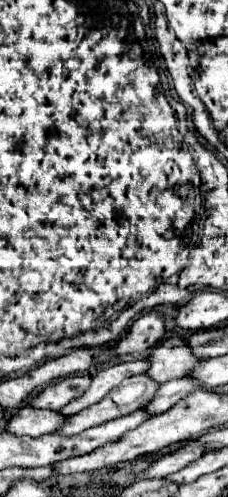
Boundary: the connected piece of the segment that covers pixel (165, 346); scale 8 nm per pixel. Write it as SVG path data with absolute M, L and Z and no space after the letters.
M173 336L163 340L151 354L149 376L157 382L167 382L175 378L185 378L193 368L201 366L201 358L193 358L189 354L189 346L185 346L183 336Z

